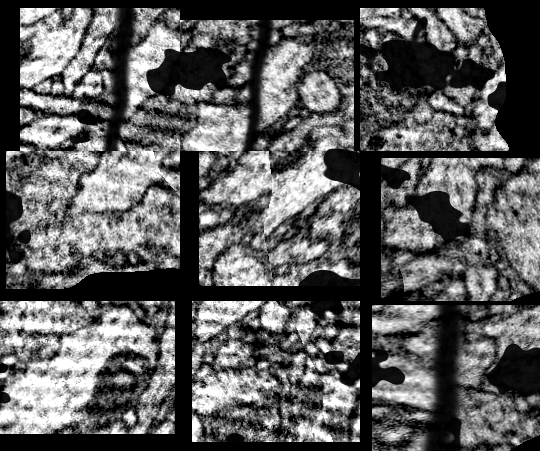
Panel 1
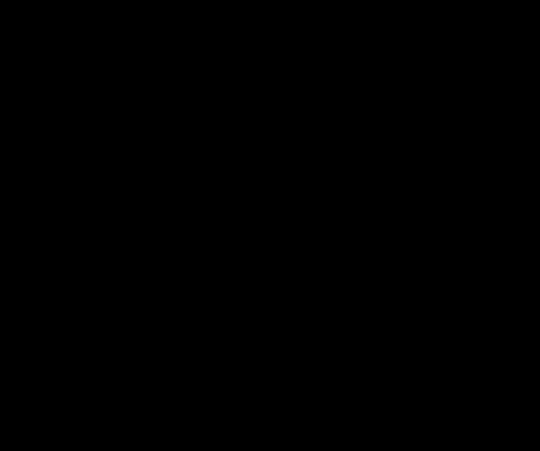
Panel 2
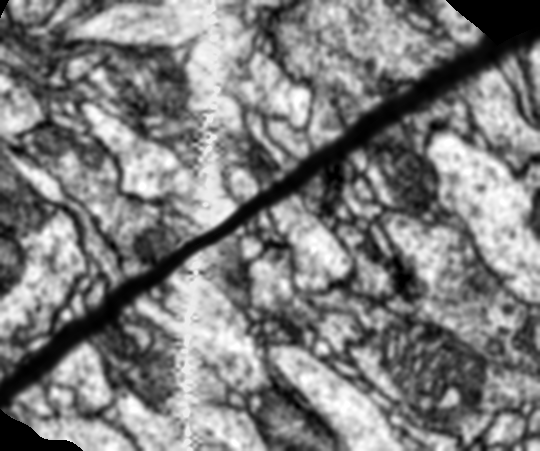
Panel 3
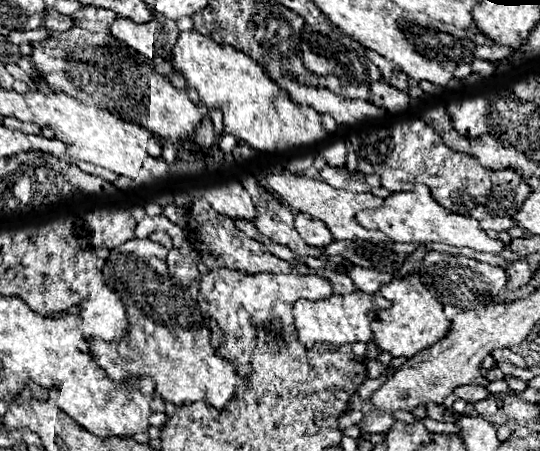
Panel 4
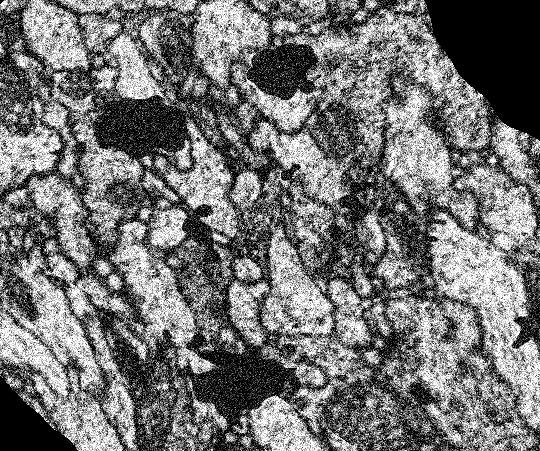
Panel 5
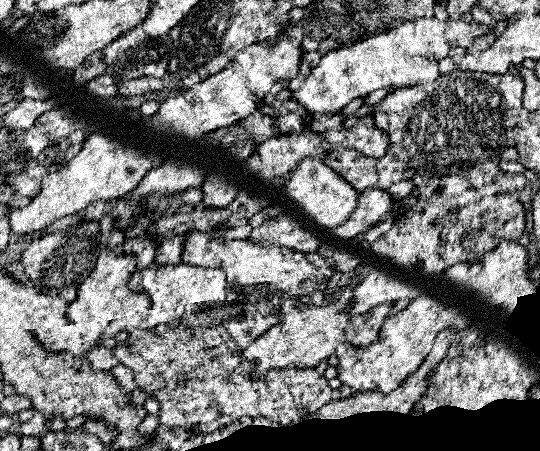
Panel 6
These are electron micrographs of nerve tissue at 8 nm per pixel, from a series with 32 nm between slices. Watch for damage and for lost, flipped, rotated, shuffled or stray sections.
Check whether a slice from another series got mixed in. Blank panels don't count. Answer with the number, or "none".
none

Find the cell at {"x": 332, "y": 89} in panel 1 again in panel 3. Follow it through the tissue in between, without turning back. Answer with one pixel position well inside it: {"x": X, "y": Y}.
{"x": 243, "y": 185}

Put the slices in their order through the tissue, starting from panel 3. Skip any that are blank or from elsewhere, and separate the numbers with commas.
3, 4, 6, 5, 1

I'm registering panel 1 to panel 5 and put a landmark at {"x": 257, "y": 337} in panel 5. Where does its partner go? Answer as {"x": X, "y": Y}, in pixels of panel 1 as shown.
{"x": 235, "y": 232}

